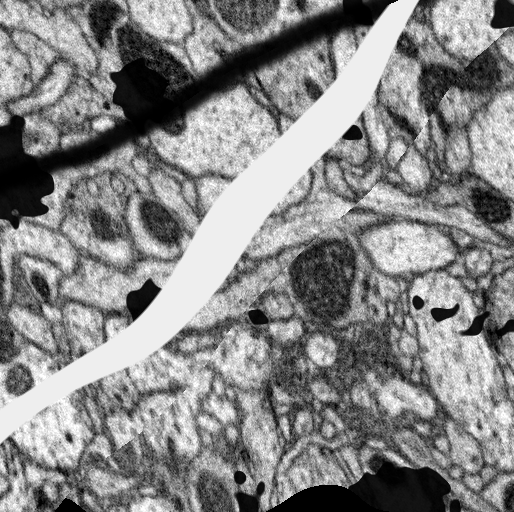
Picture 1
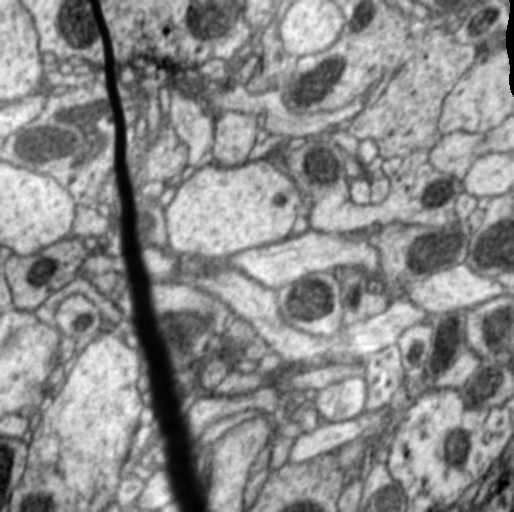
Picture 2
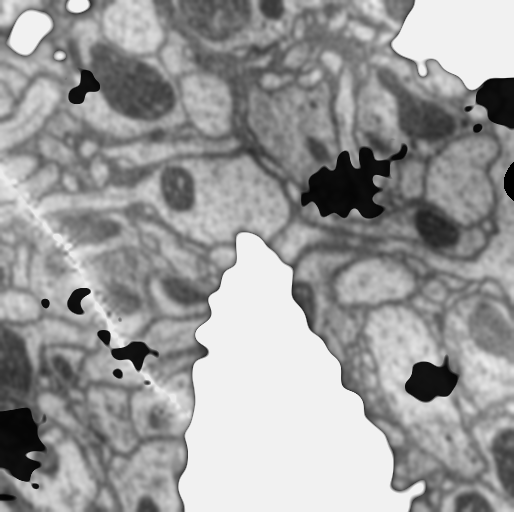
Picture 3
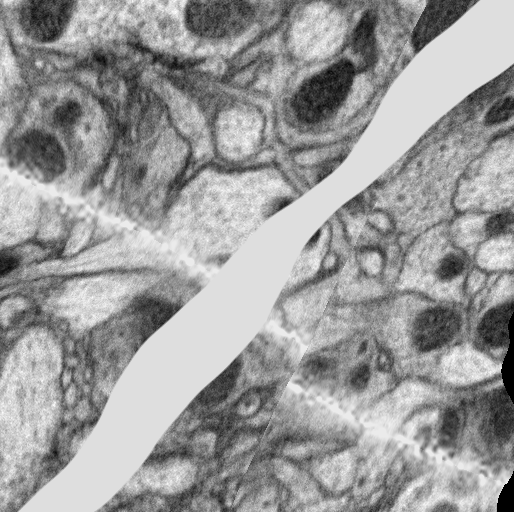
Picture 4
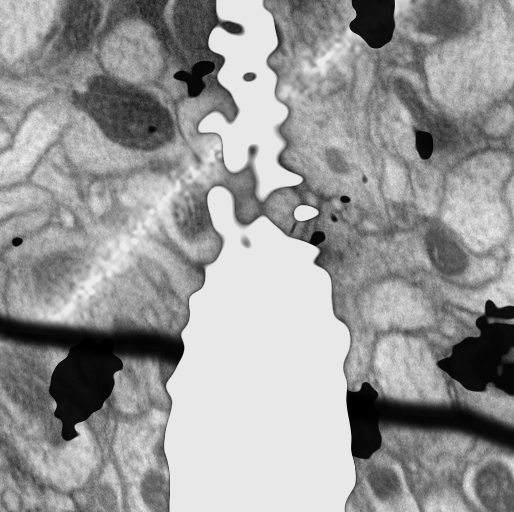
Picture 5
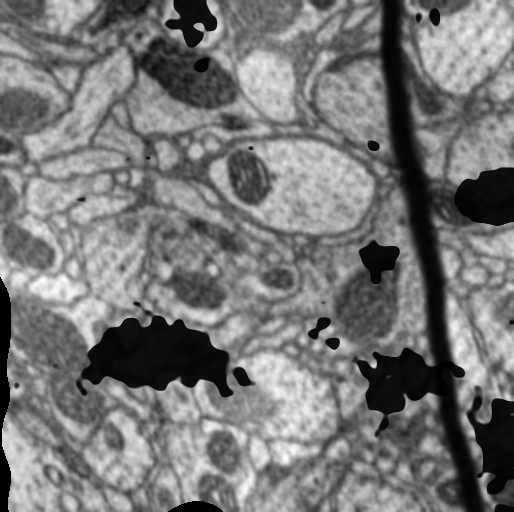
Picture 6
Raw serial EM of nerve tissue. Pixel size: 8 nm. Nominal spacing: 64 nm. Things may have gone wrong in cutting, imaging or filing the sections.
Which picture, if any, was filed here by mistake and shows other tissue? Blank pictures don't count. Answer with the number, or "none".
none

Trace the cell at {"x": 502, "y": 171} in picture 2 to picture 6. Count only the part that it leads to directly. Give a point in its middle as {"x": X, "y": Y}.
{"x": 91, "y": 160}

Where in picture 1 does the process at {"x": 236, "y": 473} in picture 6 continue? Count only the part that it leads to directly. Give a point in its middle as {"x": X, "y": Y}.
{"x": 168, "y": 424}

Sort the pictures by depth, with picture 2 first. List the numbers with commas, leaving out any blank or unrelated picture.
2, 4, 1, 3, 5, 6

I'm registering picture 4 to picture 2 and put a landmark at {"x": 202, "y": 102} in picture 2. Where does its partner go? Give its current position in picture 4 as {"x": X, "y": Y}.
{"x": 203, "y": 99}

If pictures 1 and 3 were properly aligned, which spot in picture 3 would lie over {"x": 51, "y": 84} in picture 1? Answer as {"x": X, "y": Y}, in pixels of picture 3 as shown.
{"x": 29, "y": 108}

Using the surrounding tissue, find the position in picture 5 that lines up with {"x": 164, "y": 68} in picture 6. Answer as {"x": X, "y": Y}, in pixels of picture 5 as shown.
{"x": 103, "y": 108}

